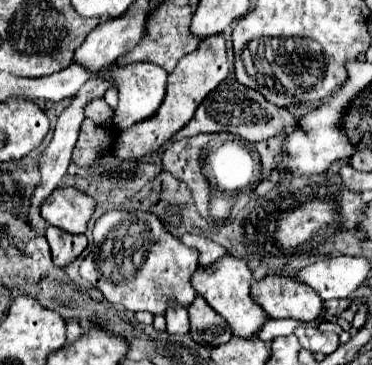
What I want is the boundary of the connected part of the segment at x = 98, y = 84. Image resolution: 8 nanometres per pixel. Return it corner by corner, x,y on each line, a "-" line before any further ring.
91,79
89,83
85,83
85,85
79,89
79,93
77,93
77,97
73,99
73,103
61,113
61,117
59,117
59,121
57,121
57,127
55,127
55,133
53,133
53,139
51,139
49,147
39,155
41,185
35,189
35,193
33,193
33,197
31,197
31,207
29,207
29,211
27,211
27,225
29,225
33,231
37,231
37,233
45,233
45,229
47,229
47,221
41,217
39,209
41,209
43,201
57,189
59,181
63,179
63,175
65,175
65,171
67,171
67,167
69,167
69,163
71,163
71,151
73,151
73,147
75,147
75,141
77,141
77,135
79,135
81,121
85,119
85,115
83,115
83,107
85,107
85,103
91,101
91,99
95,99
95,97
103,97
103,93
105,93
107,89
111,89
111,87
113,87
111,83
105,83
105,81
101,81
101,79

